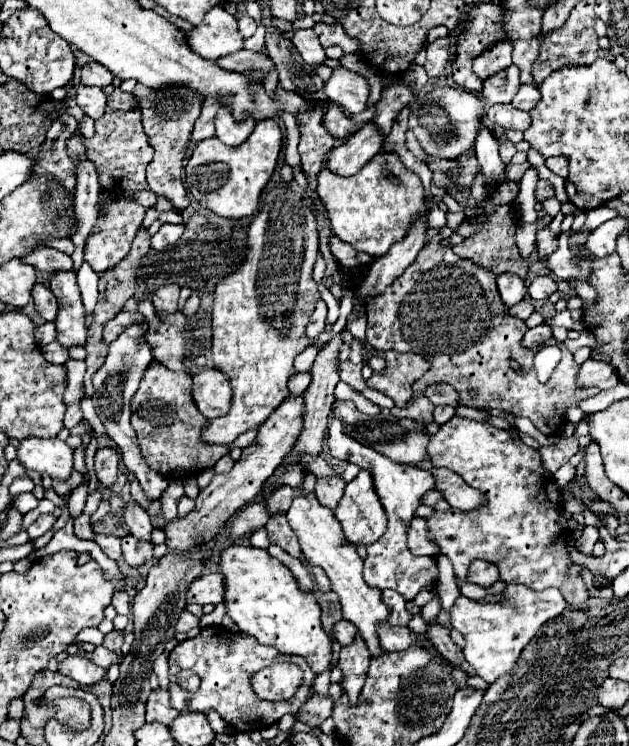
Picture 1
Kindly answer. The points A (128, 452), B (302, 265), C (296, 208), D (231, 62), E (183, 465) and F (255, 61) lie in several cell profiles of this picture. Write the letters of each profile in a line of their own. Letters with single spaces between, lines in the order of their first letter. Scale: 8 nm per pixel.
A
B C
D F
E

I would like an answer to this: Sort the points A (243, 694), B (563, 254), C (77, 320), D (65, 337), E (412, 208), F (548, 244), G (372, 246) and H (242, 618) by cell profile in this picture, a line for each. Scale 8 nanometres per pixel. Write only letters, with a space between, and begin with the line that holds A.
A
B
C D
E G
F
H

